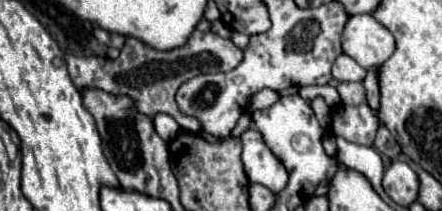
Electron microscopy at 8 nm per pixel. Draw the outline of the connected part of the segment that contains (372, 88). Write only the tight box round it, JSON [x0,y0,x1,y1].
[363,68,379,112]

